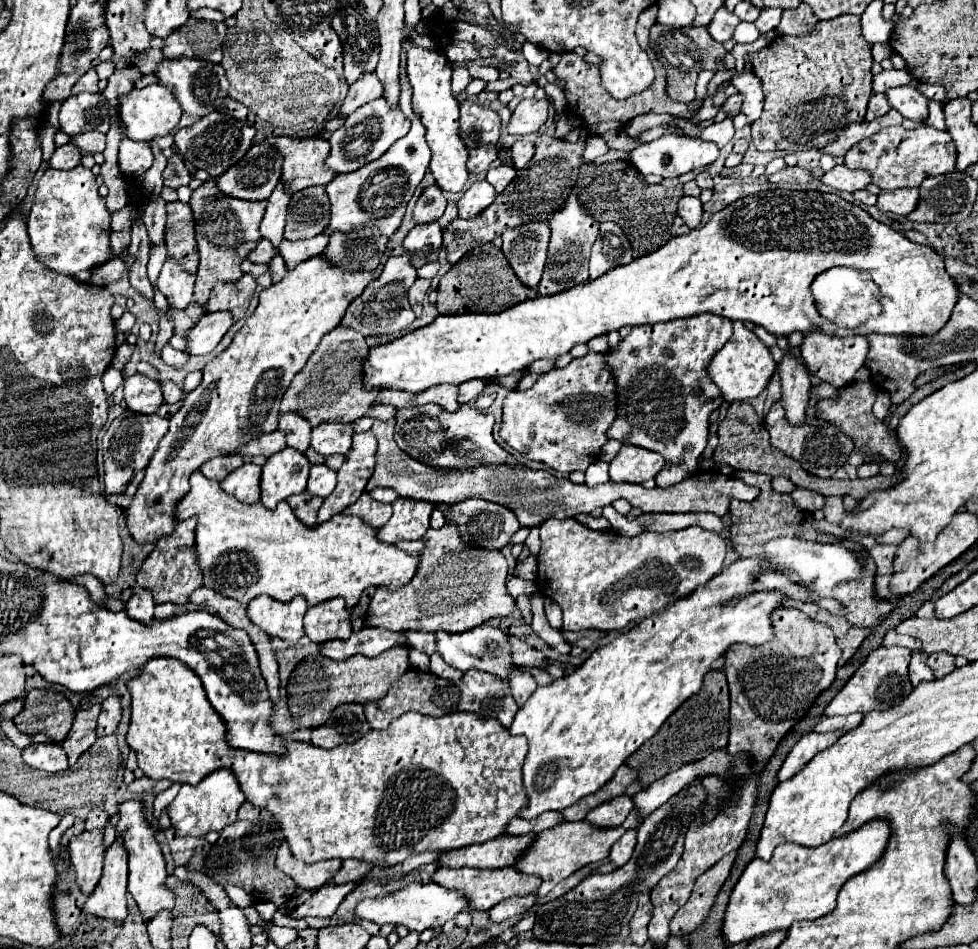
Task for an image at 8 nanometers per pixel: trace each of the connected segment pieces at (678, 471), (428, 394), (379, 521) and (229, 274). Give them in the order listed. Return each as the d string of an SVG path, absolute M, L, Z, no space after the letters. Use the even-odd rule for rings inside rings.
M701 314L673 322L635 326L607 358L617 380L617 418L609 438L663 454L665 466L655 476L659 488L675 486L695 474L709 436L709 414L721 406L721 392L707 376L707 364L731 338L731 320Z
M439 384L439 386L431 386L429 390L417 394L417 400L415 400L415 406L423 406L423 404L439 404L443 410L459 410L461 404L457 402L457 392L459 392L459 386L453 386L453 384Z
M363 492L355 504L351 504L343 510L343 514L359 516L363 522L367 522L369 526L375 526L375 528L383 526L391 518L391 512L393 512L391 504L383 504L383 502L373 500L369 496L369 492Z
M215 180L205 182L197 190L191 192L189 206L195 216L195 238L199 246L199 270L197 270L197 282L195 282L195 296L205 296L211 292L211 288L217 282L233 282L243 276L241 262L245 260L247 252L257 246L257 240L261 240L259 234L259 222L263 218L267 202L249 202L239 198L227 198L217 192L213 186Z

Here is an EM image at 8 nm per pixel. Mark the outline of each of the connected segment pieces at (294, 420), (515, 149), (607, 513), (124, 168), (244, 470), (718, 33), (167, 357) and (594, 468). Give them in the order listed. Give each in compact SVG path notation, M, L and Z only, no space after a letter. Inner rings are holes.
M297 414L279 416L279 432L285 434L287 446L305 454L305 450L309 448L309 436L311 436L311 426L305 418Z
M517 140L511 146L511 158L513 158L513 166L515 168L523 168L535 154L535 144L529 140Z
M612 505L605 506L602 509L602 516L604 516L611 524L611 528L623 536L637 536L641 534L641 526L635 520L627 520L625 516L621 516Z
M123 138L119 144L117 164L119 164L119 170L127 178L139 178L153 164L151 146L145 142L135 142L135 140Z
M249 462L233 470L225 480L221 480L221 490L235 496L243 504L255 504L259 500L259 478L261 466Z
M721 6L717 12L715 12L715 18L711 20L711 24L709 24L709 34L717 40L717 42L727 42L729 38L731 38L731 34L733 34L733 30L737 28L737 24L739 24L741 20L733 14L733 12L729 12L725 6Z
M166 344L161 352L161 357L166 364L180 369L187 362L188 356L182 351L176 350Z
M597 460L593 462L587 472L585 472L585 484L587 486L597 486L597 484L605 484L609 480L607 476L607 462L603 460Z

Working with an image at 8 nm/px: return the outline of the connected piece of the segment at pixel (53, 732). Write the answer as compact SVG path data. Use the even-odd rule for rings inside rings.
M31 690L21 714L17 714L13 722L25 734L43 732L55 742L63 742L71 730L73 718L75 708L65 694L53 690Z

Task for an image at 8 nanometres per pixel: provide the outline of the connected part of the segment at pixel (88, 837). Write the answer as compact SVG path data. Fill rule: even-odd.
M91 830L75 836L69 842L71 852L71 864L75 868L75 880L81 892L91 894L101 878L103 868L103 832Z

